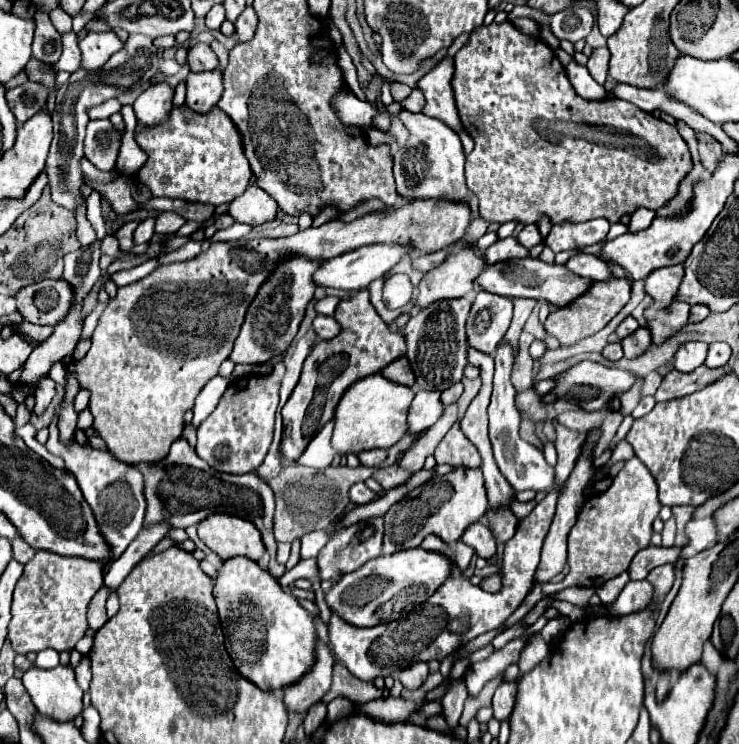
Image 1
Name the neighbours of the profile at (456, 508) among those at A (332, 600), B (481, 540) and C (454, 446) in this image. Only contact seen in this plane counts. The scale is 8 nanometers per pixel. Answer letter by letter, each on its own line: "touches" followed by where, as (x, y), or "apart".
A: touches (400, 549)
B: touches (468, 527)
C: touches (468, 467)

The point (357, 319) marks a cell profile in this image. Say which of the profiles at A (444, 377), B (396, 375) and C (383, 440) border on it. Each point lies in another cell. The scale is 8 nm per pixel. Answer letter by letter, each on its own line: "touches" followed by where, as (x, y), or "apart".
A: touches (405, 341)
B: touches (391, 362)
C: touches (347, 389)

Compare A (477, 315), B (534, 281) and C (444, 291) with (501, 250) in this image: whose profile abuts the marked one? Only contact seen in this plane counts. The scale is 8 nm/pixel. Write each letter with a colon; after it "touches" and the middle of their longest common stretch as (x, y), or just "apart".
A: apart
B: touches (506, 261)
C: touches (482, 258)

